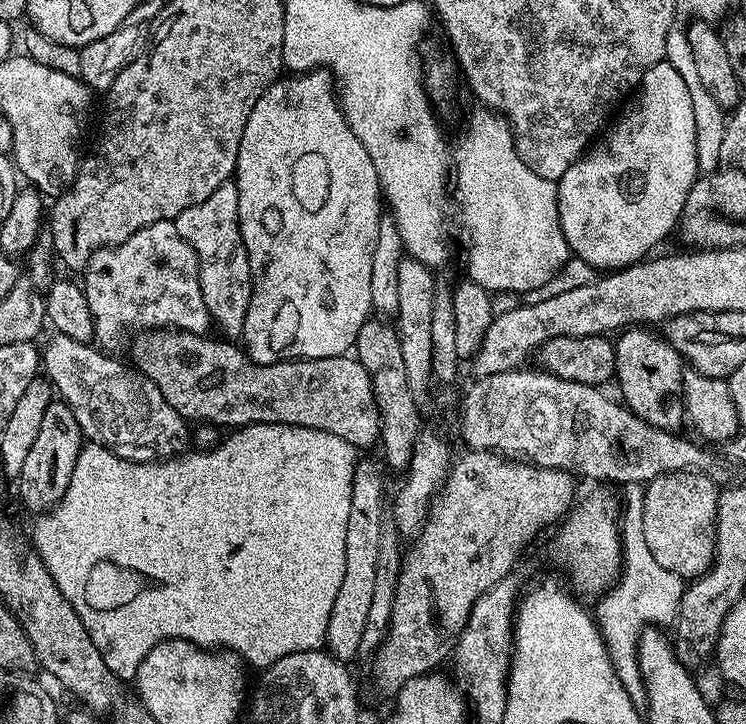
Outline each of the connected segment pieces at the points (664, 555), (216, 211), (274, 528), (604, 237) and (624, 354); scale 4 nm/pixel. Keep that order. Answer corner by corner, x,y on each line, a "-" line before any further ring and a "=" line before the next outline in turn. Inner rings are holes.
674,472
662,473
649,481
644,488
643,529
651,554
659,565
683,578
695,578
712,565
712,555
716,552
716,515
721,489
711,475
702,473
=
229,182
218,186
218,190
214,190
214,194
206,198
206,202
198,202
198,206
182,210
182,214
176,216
174,223
178,234
182,234
186,242
190,242
198,258
202,298
206,302
208,313
212,316
213,325
217,329
220,327
225,332
221,332
225,337
239,337
244,331
246,310
250,306
252,270
240,233
238,189
235,183
=
249,426
246,428
237,428
228,435
232,436
226,437
224,444
223,440
217,443
214,450
189,451
183,458
157,460
154,464
146,465
139,464
138,462
130,462
129,460
120,460
118,454
105,452
101,444
89,443
86,450
80,453
80,459
77,465
74,466
72,484
66,490
64,499
47,514
41,515
39,517
39,520
41,519
40,524
34,525
32,532
30,531
30,539
33,545
38,549
42,562
47,564
50,574
56,579
58,590
62,590
62,594
66,594
66,602
70,602
74,606
74,610
80,613
82,626
88,628
90,638
98,646
98,654
102,654
102,662
106,662
106,666
110,671
125,682
135,681
138,666
142,660
146,658
146,654
150,654
152,645
159,644
162,638
183,638
192,644
199,644
201,646
230,646
231,651
235,652
241,660
247,662
251,667
253,664
257,670
263,670
274,662
278,662
278,658
286,658
286,654
298,654
299,652
310,650
314,646
319,645
322,638
327,637
328,612
334,610
336,588
342,586
342,574
344,573
344,524
350,518
350,492
352,490
352,470
354,467
352,455
354,455
354,449
351,444
347,443
342,438
328,436
326,430
314,430
313,428
-
200,576
202,579
208,580
208,584
212,588
232,588
232,604
200,604
=
668,59
660,60
654,66
650,66
650,70
646,70
646,74
641,78
638,85
638,91
627,101
627,104
628,109
626,109
624,113
622,113
623,111
619,113
619,116
621,115
620,121
618,121
616,125
613,123
611,127
585,151
583,156
579,156
577,160
573,162
570,166
570,170
566,170
566,174
562,174
562,178
554,188
554,194
558,198
560,234
566,238
571,255
577,260
586,261
589,269
592,270
619,270
621,268
628,268
631,264
637,264
639,260
645,259
645,257
653,251
651,248
654,247
655,244
662,243
671,232
673,235
673,233
677,231
680,223
680,215
686,206
686,198
694,186
698,173
701,171
700,156
696,153
698,133
696,131
696,123
694,122
694,102
690,102
690,90
686,90
686,81
682,78
682,74
678,74
678,70
674,70
674,66
=
629,326
615,337
616,345
616,375
615,383
620,383
619,399
627,405
628,409
644,419
650,426
656,426
664,431
675,433
685,427
686,417
684,415
684,373
686,371
685,361
680,359
680,352
670,346
659,331
648,326

